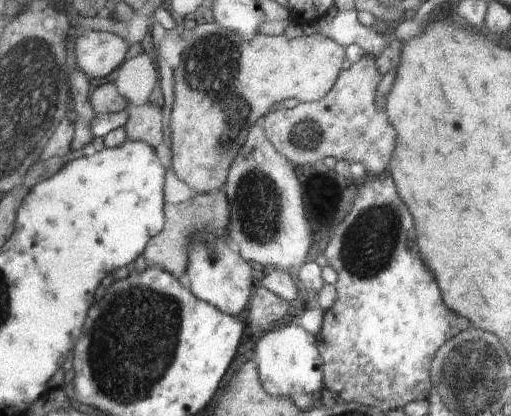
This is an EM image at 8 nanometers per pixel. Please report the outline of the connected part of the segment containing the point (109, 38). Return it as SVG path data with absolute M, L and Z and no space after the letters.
M78 30L73 43L73 62L89 79L107 77L125 61L129 51L127 43L111 32Z

